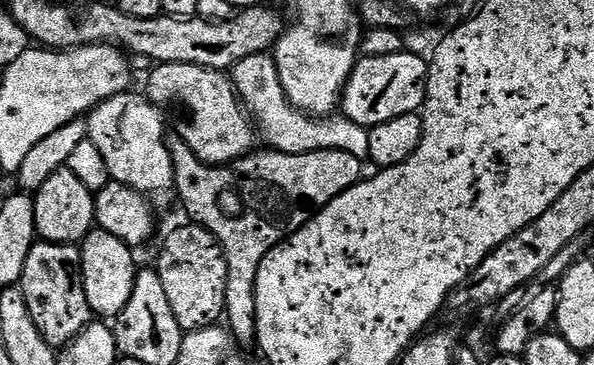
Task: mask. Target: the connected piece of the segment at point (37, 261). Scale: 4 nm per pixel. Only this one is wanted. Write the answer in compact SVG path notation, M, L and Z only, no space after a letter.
M38 240L27 255L19 287L25 296L27 311L39 327L39 335L54 347L71 344L94 320L95 314L87 303L81 278L81 250L76 244L60 245L54 241Z

